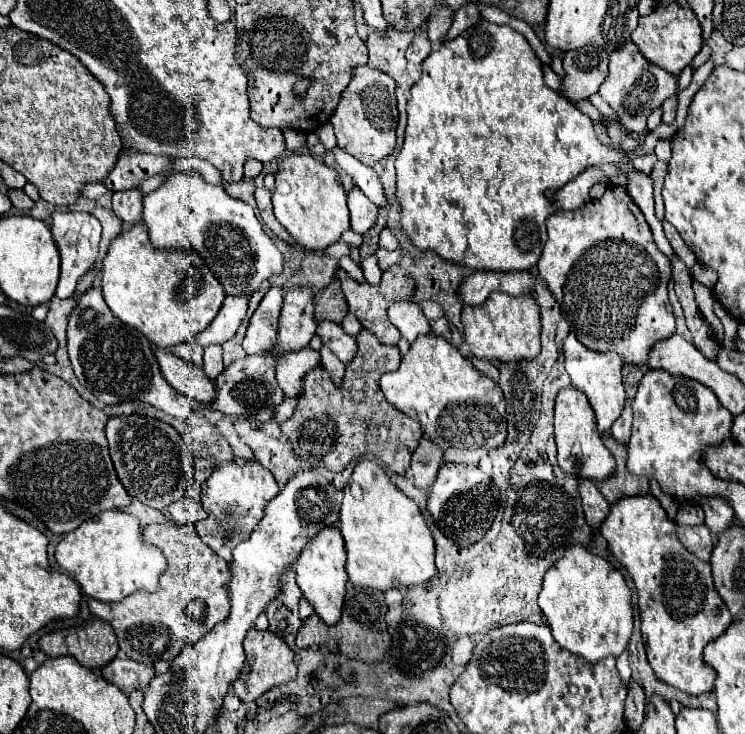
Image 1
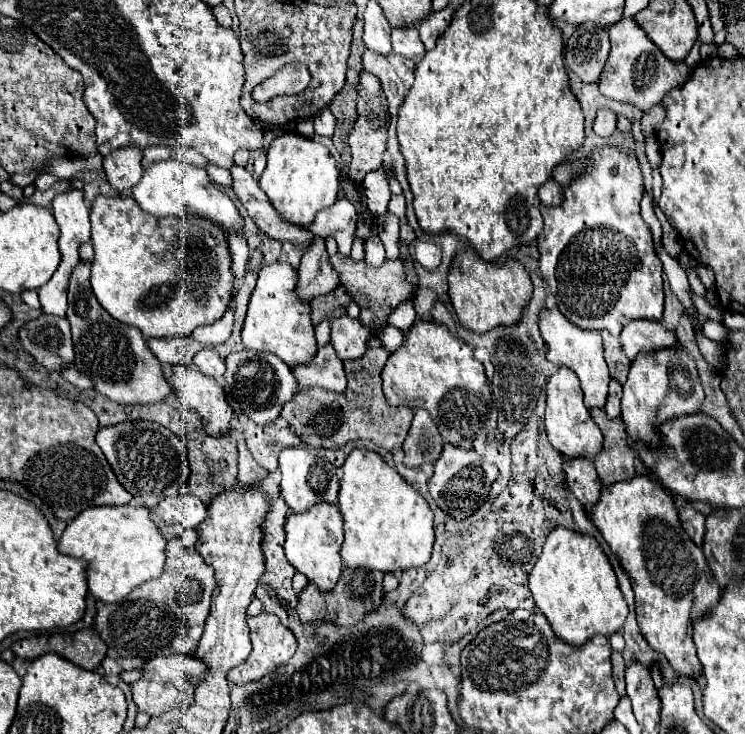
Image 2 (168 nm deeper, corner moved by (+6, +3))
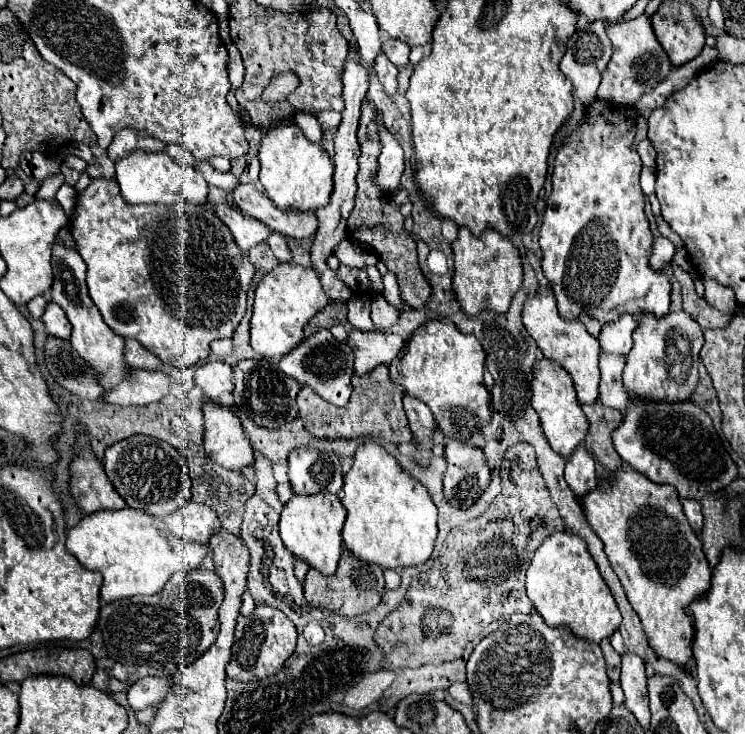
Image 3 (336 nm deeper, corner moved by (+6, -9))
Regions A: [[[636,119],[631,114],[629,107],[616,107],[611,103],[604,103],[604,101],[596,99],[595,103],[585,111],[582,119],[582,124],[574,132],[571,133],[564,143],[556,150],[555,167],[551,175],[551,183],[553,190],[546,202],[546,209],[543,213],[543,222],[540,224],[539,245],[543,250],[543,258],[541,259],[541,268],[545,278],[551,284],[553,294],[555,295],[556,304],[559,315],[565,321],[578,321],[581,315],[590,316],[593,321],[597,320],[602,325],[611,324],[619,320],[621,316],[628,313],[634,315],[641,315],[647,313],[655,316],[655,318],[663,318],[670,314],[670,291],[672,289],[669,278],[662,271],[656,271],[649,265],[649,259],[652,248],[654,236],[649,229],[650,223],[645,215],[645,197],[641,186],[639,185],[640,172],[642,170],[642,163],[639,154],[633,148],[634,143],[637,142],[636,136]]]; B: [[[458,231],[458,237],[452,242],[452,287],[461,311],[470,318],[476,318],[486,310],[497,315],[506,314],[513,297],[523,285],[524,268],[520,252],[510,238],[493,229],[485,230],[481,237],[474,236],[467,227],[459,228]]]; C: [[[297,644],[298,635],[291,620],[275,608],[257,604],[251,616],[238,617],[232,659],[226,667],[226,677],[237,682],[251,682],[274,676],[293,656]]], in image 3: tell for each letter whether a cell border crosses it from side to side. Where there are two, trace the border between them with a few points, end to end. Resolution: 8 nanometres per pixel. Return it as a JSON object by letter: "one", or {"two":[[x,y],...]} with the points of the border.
{"A":"one","B":"one","C":"one"}

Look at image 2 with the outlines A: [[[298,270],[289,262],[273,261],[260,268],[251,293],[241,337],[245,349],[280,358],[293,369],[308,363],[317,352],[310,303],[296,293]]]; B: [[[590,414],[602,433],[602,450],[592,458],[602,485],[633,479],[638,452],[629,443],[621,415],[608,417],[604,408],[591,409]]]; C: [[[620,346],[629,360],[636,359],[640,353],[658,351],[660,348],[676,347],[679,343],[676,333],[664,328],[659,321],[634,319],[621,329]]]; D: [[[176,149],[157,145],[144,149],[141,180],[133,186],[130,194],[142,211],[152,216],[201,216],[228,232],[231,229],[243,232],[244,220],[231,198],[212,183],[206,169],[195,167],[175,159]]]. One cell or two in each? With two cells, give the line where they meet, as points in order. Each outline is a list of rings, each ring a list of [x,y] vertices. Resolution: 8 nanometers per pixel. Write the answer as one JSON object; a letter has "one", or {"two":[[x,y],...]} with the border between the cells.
{"A":"one","B":"one","C":"one","D":{"two":[[173,157],[153,161],[143,167]]}}

